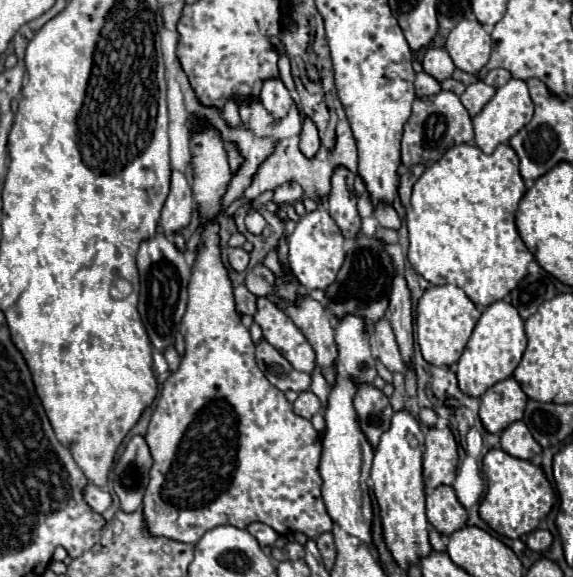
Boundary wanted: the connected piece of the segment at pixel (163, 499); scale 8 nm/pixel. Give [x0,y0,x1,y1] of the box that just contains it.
[144,131,332,545]

